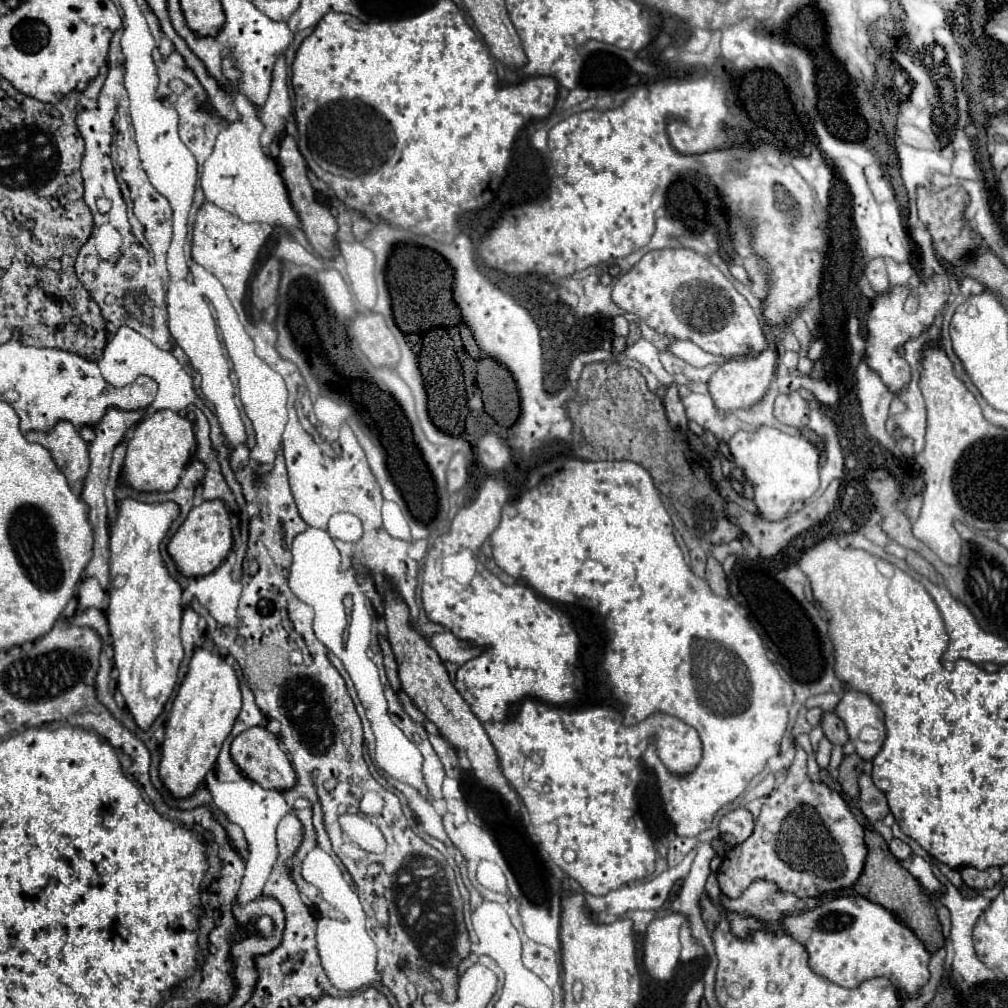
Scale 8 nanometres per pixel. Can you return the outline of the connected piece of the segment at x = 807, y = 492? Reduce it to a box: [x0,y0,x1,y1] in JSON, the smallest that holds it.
[729,426,819,520]

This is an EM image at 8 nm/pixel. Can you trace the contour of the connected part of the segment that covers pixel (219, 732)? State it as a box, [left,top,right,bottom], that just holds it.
[159,644,242,798]

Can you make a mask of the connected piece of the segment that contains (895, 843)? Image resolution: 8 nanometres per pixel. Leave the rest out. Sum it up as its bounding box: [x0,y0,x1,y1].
[889,838,911,860]

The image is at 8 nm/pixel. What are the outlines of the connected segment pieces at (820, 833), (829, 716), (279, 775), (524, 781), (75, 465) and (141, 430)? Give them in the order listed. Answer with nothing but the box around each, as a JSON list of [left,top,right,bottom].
[[717,748,869,898],[821,712,849,746],[231,726,297,790],[485,700,701,896],[25,420,89,486],[123,410,195,492]]

